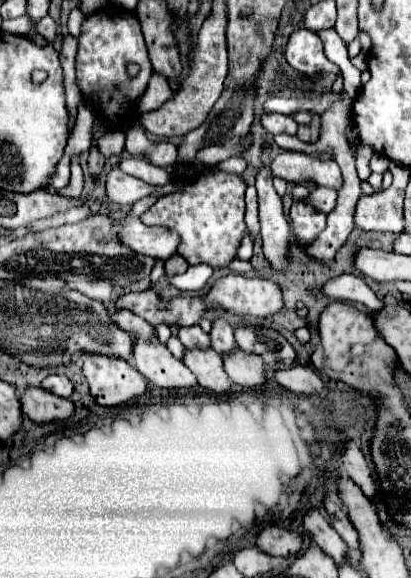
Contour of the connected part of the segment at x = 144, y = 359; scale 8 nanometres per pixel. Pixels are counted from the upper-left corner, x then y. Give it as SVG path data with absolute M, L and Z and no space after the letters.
M115 301L105 303L105 307L107 307L107 315L109 315L109 319L111 319L117 327L121 327L123 331L127 331L129 335L135 333L135 337L131 337L131 339L133 339L133 365L137 365L135 369L137 369L137 371L139 371L149 383L153 383L153 385L157 385L157 387L165 387L165 389L197 385L195 375L183 365L183 361L175 359L175 357L169 353L169 349L167 349L165 345L159 343L159 337L157 337L155 327L151 327L143 317L131 313L129 309L121 309L121 307L117 307Z

